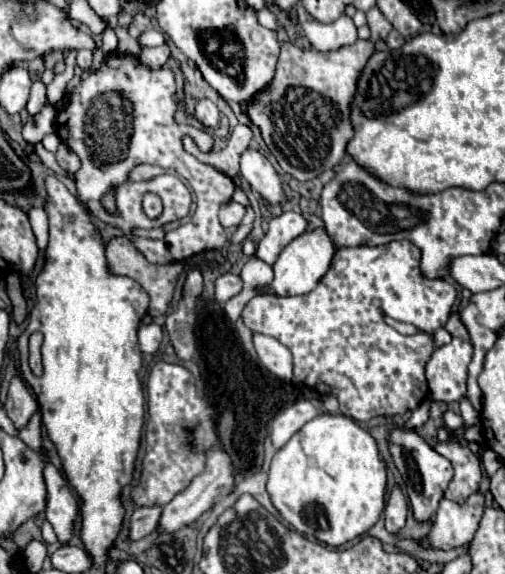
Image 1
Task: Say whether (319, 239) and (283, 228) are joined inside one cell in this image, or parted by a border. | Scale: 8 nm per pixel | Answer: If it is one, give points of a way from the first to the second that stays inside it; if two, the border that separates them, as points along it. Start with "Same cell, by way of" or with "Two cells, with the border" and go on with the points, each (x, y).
Two cells, with the border (269, 268), (273, 266), (280, 253), (298, 235), (302, 235), (304, 231), (307, 231)

